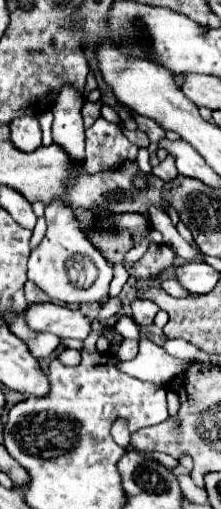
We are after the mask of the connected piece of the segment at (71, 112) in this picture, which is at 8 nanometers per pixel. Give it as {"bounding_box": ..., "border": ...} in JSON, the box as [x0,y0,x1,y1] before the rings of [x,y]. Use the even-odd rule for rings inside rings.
{"bounding_box":[52,87,84,159],"border":[[[64,87],[54,105],[54,125],[52,137],[72,159],[84,159],[84,123],[82,123],[82,109],[84,97],[72,87]]]}

